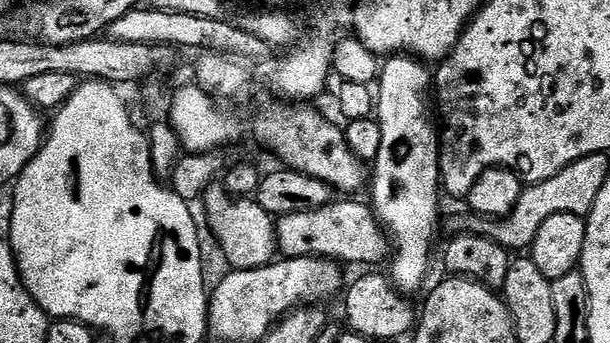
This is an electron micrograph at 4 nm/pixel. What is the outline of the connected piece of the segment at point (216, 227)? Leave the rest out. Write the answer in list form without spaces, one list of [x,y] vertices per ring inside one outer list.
[[[213,185],[202,196],[204,215],[208,218],[208,227],[224,254],[229,268],[245,271],[258,269],[277,258],[276,228],[273,216],[252,197],[233,197],[224,190],[223,186]]]

